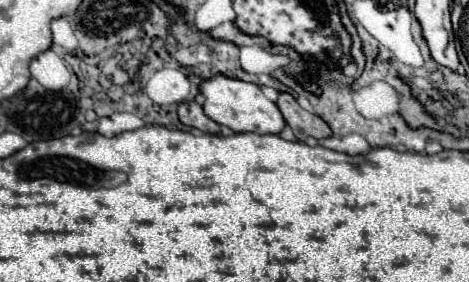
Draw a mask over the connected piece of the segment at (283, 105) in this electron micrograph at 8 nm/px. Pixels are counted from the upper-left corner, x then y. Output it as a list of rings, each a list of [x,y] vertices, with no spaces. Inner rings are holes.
[[[279,93],[277,105],[299,141],[307,141],[309,137],[325,139],[333,135],[333,131],[327,127],[327,123],[323,123],[323,119],[319,119],[315,113],[301,109],[299,103],[289,93]]]

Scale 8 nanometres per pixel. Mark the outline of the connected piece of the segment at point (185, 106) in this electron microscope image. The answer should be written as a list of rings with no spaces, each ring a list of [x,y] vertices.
[[[183,101],[177,109],[179,121],[187,127],[201,129],[203,133],[219,133],[219,125],[203,113],[203,107],[197,101]]]

